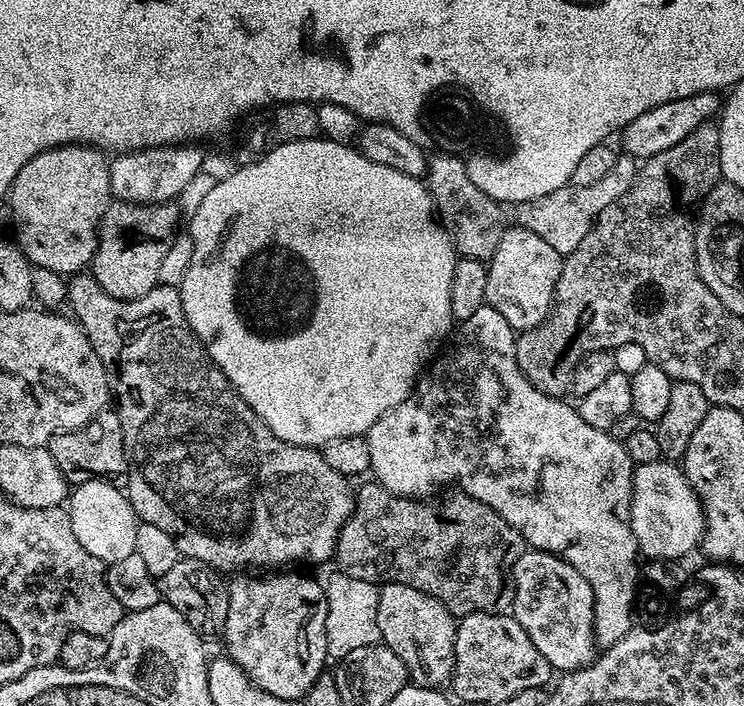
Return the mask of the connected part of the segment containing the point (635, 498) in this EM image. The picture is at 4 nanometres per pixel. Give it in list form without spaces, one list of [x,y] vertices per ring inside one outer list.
[[[663,458],[654,462],[638,464],[632,470],[632,497],[630,506],[626,510],[628,525],[636,539],[639,555],[653,560],[679,560],[685,559],[691,548],[695,549],[704,535],[704,511],[694,494],[694,490],[684,477],[684,469],[679,463],[669,462]]]

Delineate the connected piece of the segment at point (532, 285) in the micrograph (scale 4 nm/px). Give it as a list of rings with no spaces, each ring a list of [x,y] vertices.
[[[519,226],[505,227],[502,238],[498,242],[498,250],[494,250],[494,258],[487,261],[488,277],[486,278],[485,304],[489,304],[517,333],[527,328],[537,328],[552,310],[552,301],[556,298],[556,283],[560,277],[562,258],[554,246],[549,246],[544,239],[538,238],[534,230],[526,230]]]

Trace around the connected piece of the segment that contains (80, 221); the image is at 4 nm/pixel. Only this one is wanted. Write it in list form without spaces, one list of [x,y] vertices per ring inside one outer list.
[[[65,146],[47,148],[42,154],[30,158],[30,162],[22,166],[22,170],[18,170],[18,178],[14,178],[10,193],[12,224],[16,227],[14,239],[24,252],[24,257],[33,266],[71,274],[79,268],[87,269],[91,265],[96,242],[100,238],[100,219],[113,199],[109,167],[105,153],[99,148]]]

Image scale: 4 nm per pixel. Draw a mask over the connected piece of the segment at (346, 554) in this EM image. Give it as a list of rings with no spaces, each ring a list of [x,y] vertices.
[[[369,482],[361,492],[359,489],[355,493],[356,509],[340,531],[334,557],[335,563],[340,563],[339,571],[377,586],[409,584],[442,602],[456,618],[475,612],[507,613],[514,598],[512,571],[526,550],[522,534],[486,506],[486,502],[478,502],[478,498],[470,498],[459,490],[448,495],[452,494],[445,500],[396,496],[380,484]]]

